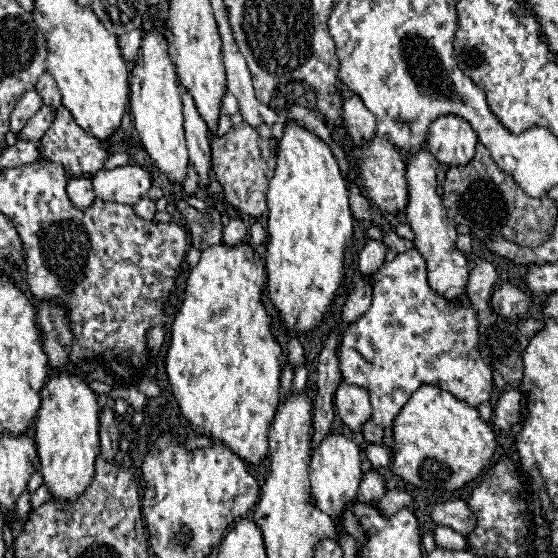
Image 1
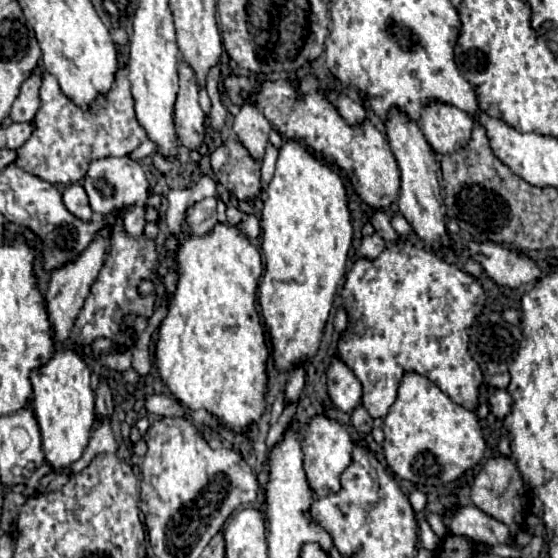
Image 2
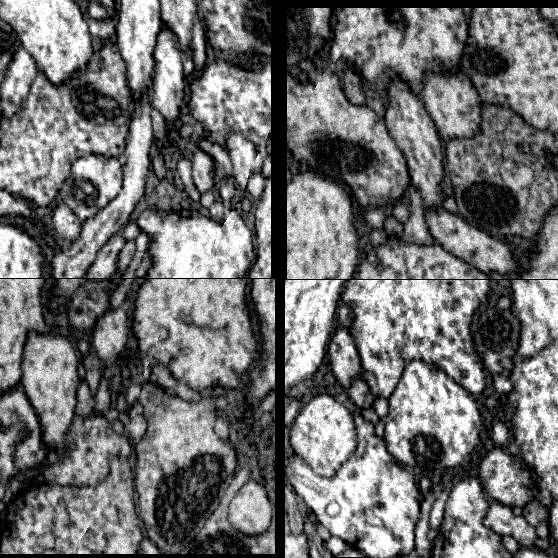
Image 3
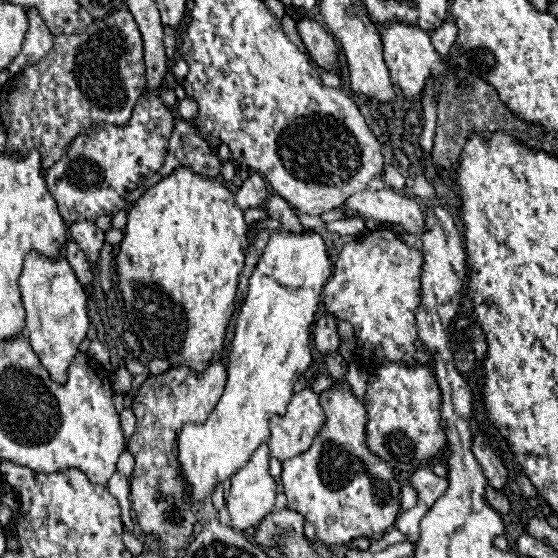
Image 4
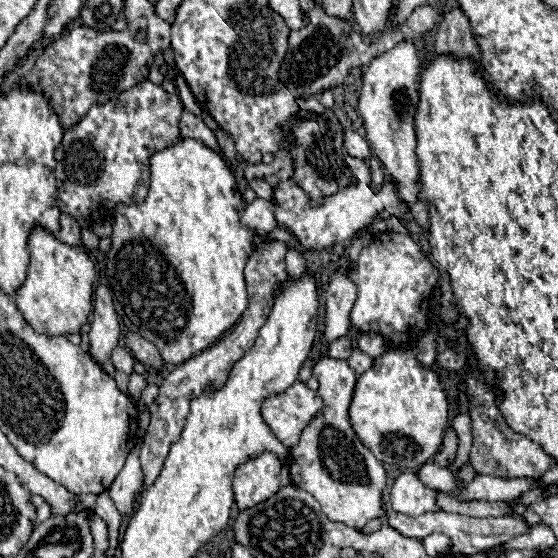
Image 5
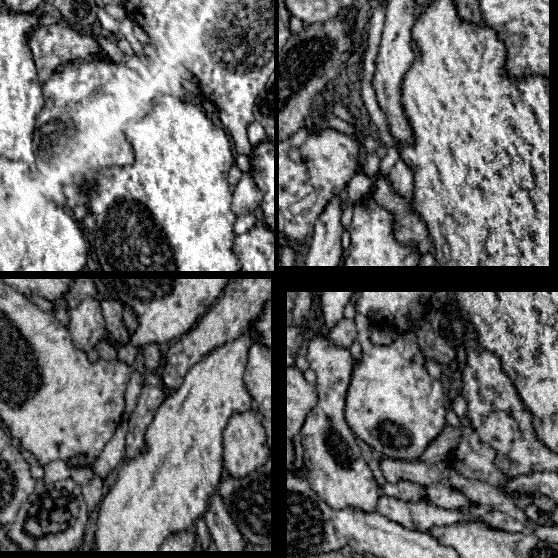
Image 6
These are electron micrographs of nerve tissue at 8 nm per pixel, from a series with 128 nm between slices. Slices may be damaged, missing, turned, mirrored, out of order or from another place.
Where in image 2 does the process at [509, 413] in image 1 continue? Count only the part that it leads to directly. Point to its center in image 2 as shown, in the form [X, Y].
[501, 403]

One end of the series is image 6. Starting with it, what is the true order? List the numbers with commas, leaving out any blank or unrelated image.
6, 5, 4, 3, 2, 1

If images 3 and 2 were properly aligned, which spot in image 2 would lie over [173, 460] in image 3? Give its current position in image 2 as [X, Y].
[173, 473]

